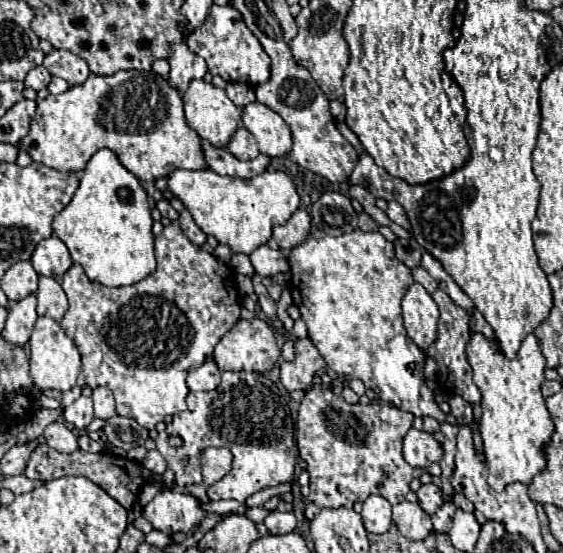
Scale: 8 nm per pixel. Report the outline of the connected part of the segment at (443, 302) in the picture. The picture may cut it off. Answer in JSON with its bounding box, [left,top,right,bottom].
[426,288,480,404]

